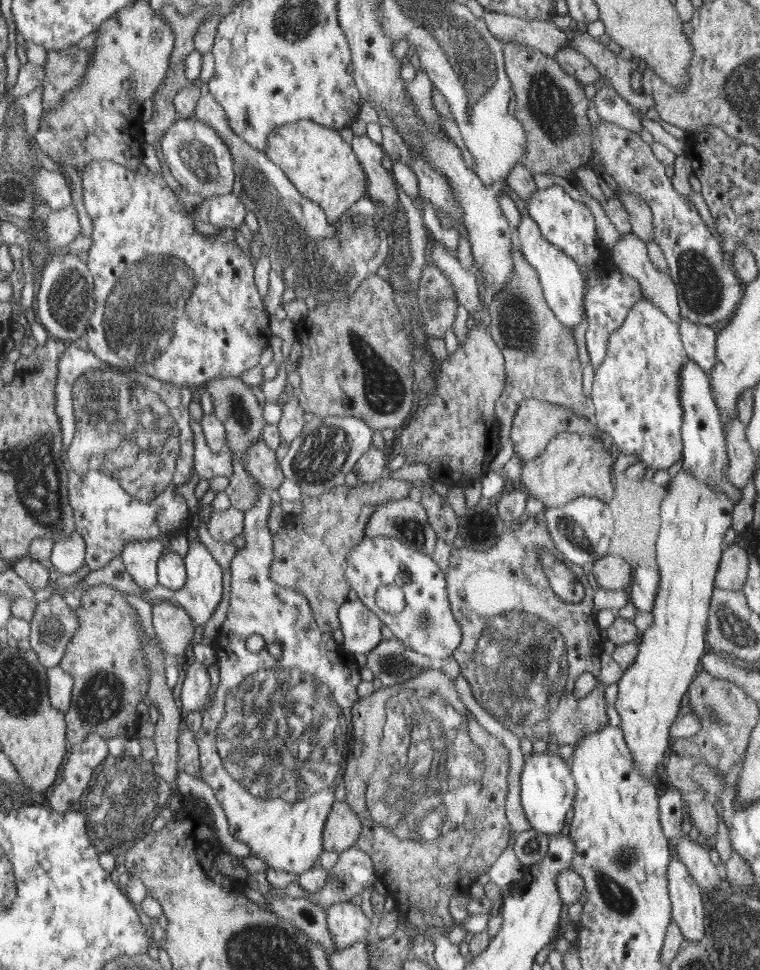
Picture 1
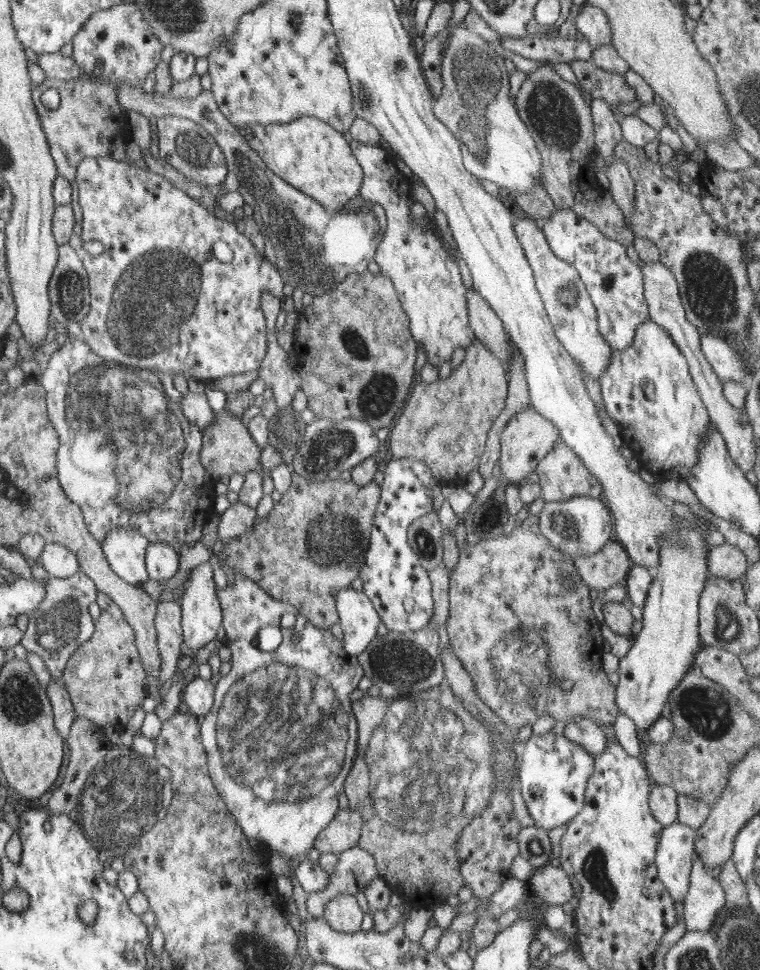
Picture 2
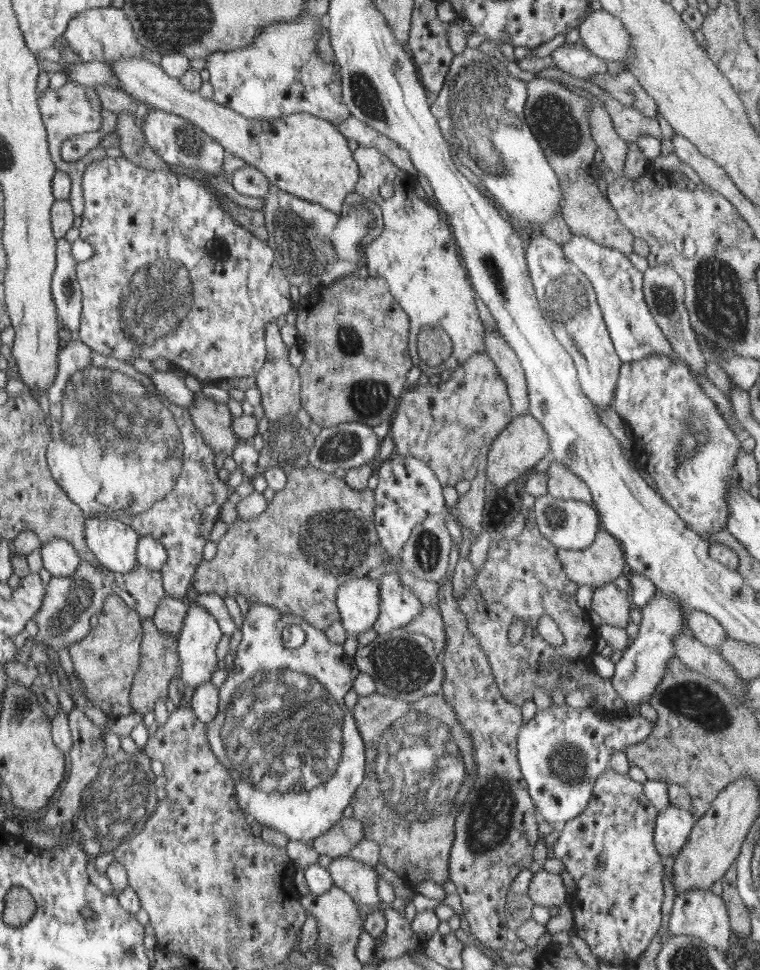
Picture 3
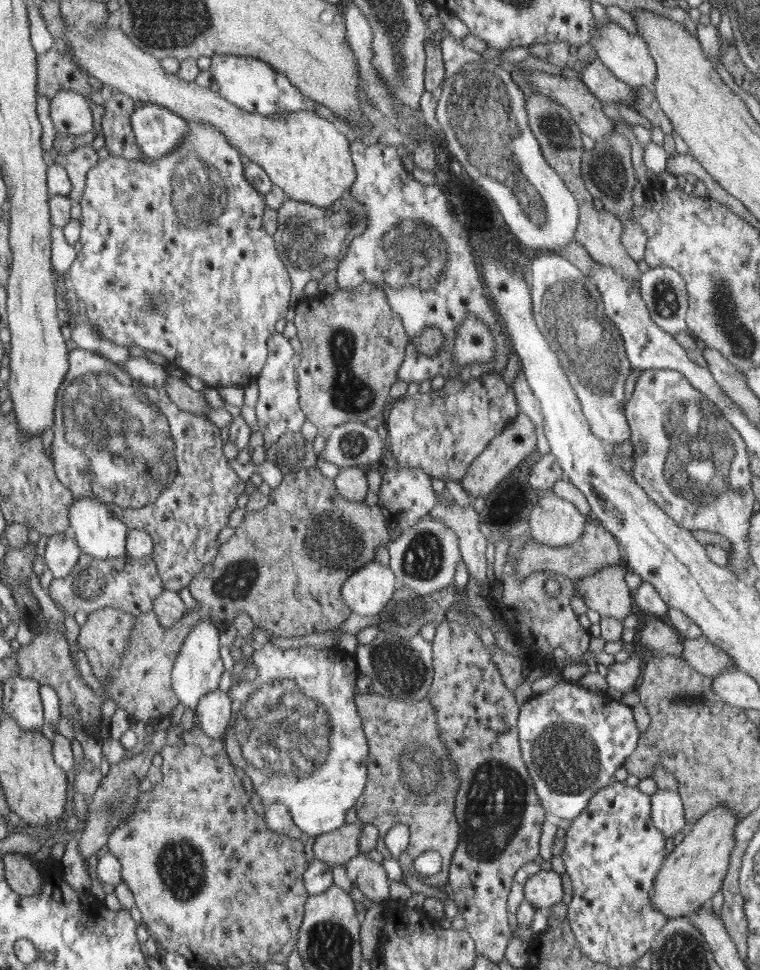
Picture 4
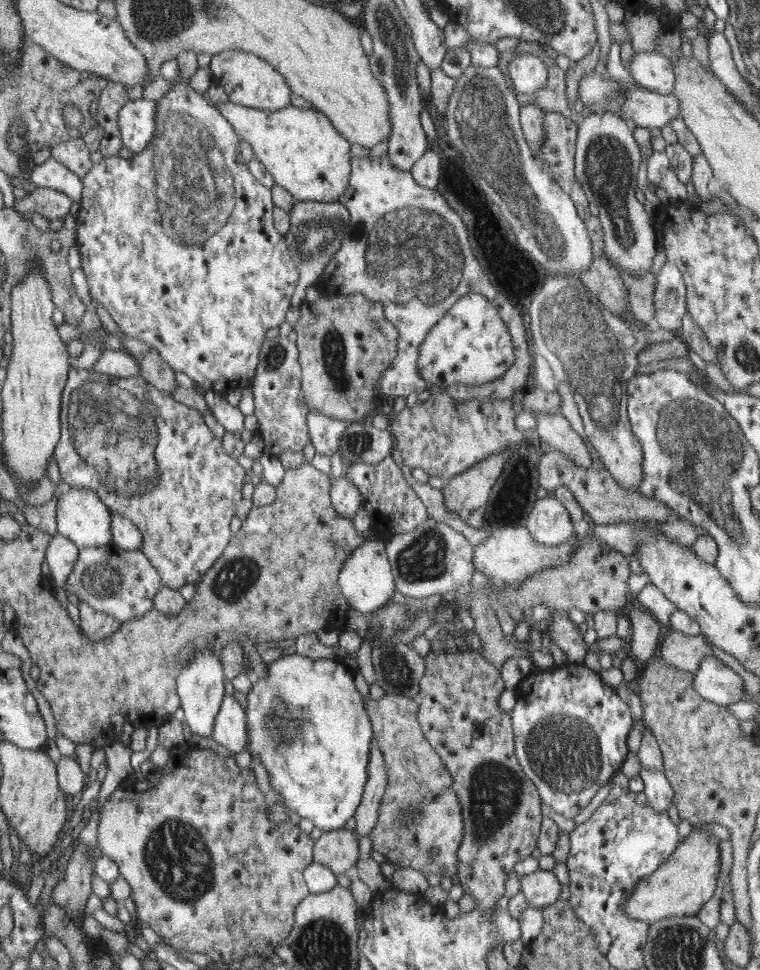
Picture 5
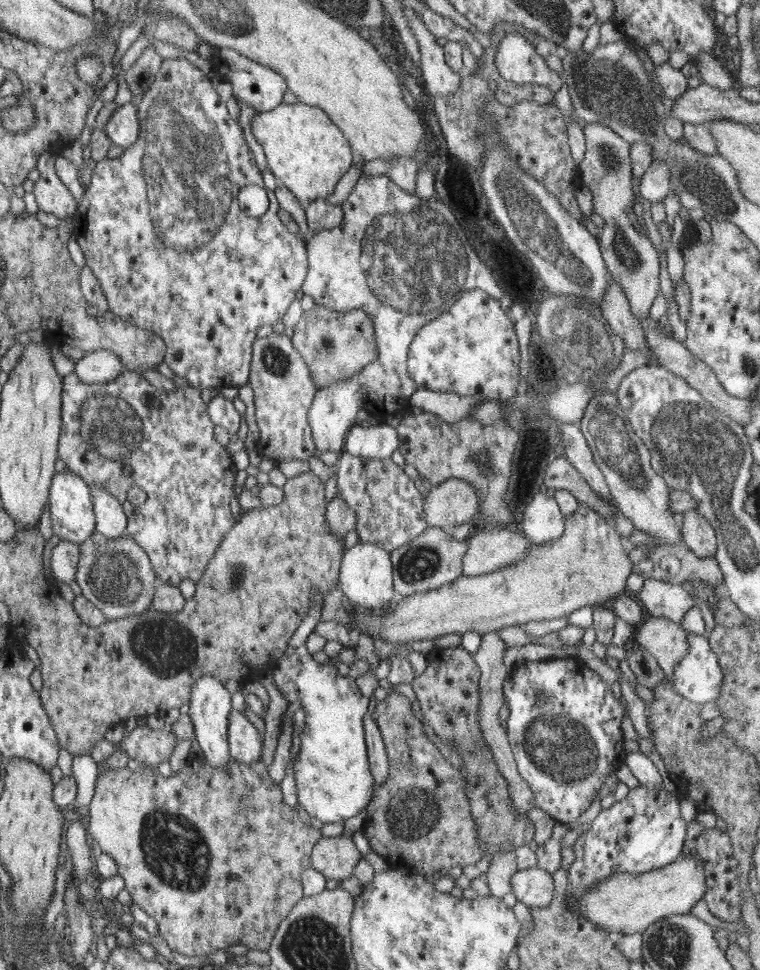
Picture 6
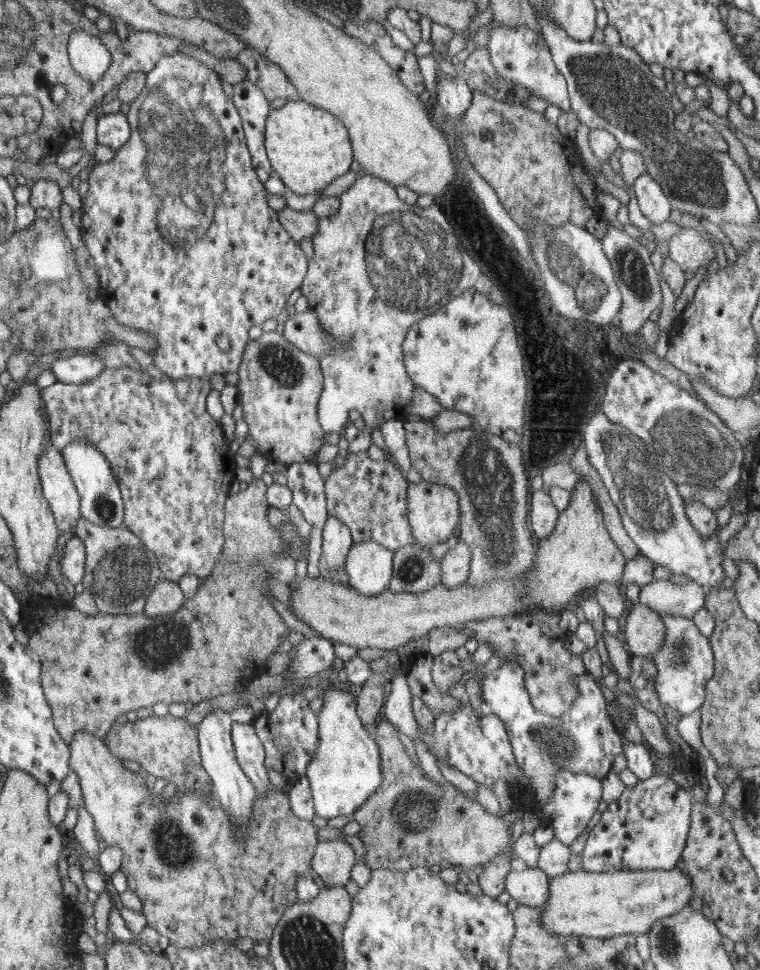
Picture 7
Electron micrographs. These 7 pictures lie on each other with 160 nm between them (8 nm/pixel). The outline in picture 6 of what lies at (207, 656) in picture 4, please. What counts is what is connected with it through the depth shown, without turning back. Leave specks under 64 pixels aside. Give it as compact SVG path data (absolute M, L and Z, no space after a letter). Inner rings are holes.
M203 675L192 684L189 715L192 719L195 741L206 760L219 769L229 771L230 745L228 739L230 712L230 692L222 686L222 681L212 675Z

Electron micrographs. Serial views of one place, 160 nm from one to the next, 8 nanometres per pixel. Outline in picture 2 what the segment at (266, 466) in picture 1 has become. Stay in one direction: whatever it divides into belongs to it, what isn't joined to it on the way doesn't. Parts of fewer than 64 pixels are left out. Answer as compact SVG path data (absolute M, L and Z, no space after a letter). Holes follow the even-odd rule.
M215 412L215 419L210 426L203 429L203 436L201 460L207 471L211 473L211 476L215 476L217 481L219 481L222 476L232 476L233 474L244 475L253 470L262 470L262 475L264 475L264 470L260 463L260 454L262 454L263 447L255 441L255 438L247 429L247 424L243 422L240 417L234 415L234 413L223 414L223 412Z

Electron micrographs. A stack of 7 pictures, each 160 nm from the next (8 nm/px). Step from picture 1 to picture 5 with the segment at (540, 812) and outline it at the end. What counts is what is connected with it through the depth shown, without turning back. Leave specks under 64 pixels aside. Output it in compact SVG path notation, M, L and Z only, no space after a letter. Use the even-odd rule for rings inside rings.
M567 662L550 671L528 670L527 676L516 687L515 698L516 704L510 715L514 725L515 753L523 771L537 786L544 805L564 818L573 819L592 802L596 790L608 784L614 772L622 770L628 754L628 732L634 724L630 708L626 702L618 704L616 692L594 671Z

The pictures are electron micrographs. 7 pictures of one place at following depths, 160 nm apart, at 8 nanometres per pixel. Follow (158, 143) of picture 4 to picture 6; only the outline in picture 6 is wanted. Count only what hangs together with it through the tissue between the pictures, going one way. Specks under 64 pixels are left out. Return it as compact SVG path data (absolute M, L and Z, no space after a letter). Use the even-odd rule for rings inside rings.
M132 103L124 104L113 112L105 130L111 142L123 149L137 142L140 128L137 112L137 106Z

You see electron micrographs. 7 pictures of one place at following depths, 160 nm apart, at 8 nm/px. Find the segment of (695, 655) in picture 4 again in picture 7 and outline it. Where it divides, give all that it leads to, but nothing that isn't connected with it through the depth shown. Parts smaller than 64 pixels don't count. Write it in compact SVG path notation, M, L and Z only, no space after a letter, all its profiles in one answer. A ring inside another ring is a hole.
M636 602L626 618L623 648L636 656L652 656L667 639L667 625L659 612Z

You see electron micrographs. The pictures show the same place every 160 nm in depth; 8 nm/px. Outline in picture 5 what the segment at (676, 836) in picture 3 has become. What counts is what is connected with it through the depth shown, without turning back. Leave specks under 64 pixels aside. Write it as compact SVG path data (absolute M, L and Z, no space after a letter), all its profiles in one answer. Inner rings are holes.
M642 768L639 774L644 781L643 793L656 812L664 812L670 808L672 798L674 798L674 786L670 786L671 781L665 774L653 768Z

